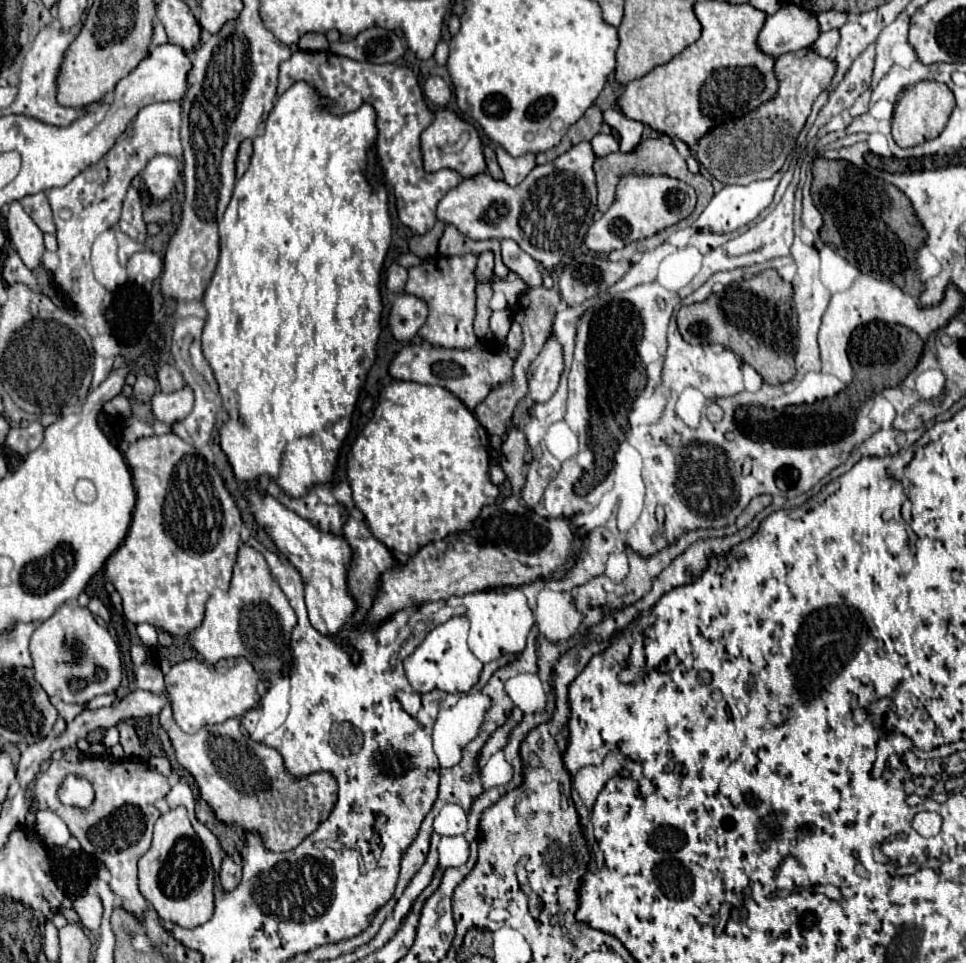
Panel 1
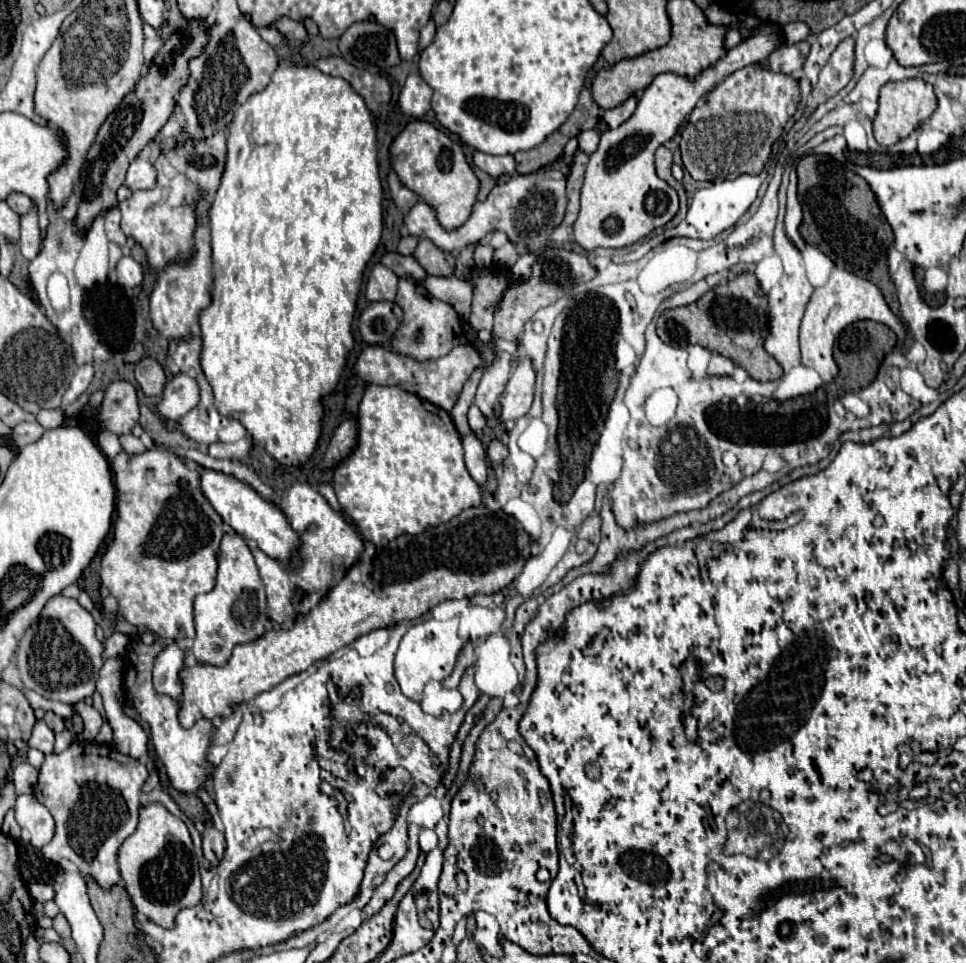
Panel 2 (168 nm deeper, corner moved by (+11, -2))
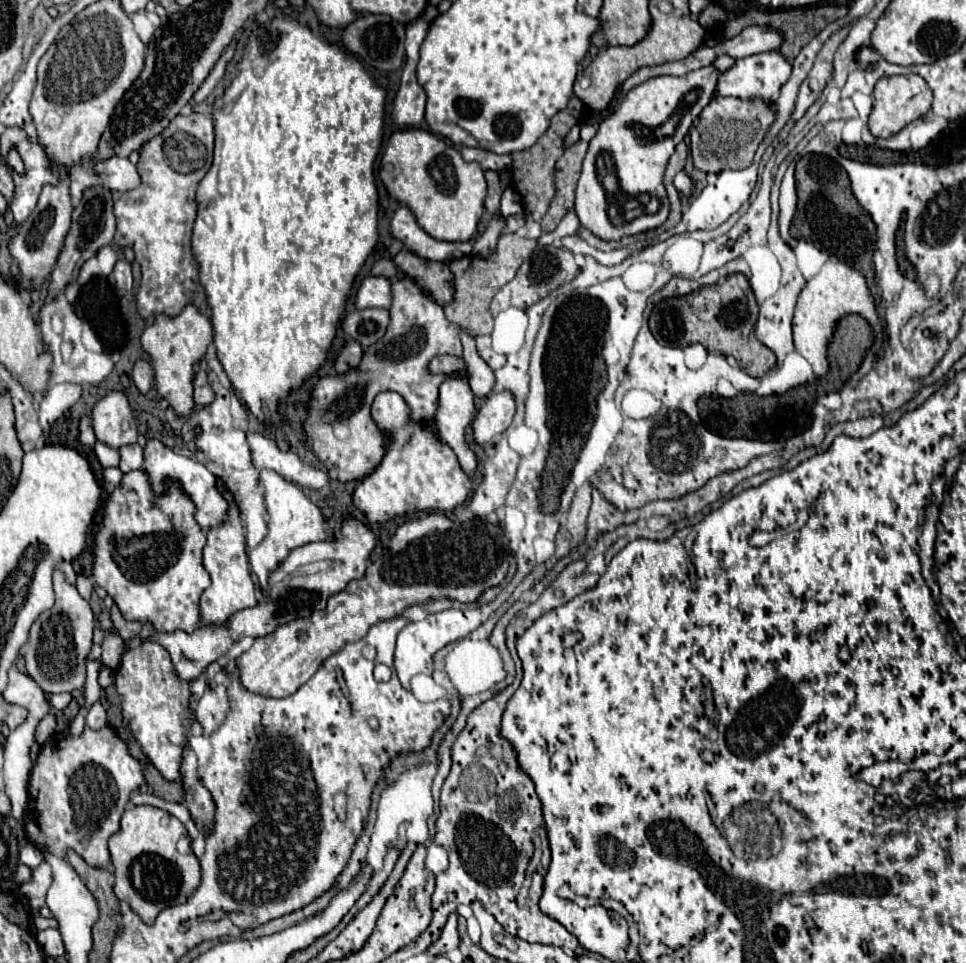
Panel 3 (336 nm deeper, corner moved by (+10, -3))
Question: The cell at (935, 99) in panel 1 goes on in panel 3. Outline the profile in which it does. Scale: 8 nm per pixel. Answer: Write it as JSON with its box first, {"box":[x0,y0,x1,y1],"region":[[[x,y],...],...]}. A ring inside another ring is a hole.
{"box":[868,75,932,137],"region":[[[896,75],[882,77],[874,87],[874,107],[868,117],[868,127],[874,137],[890,137],[904,129],[908,123],[928,113],[932,105],[932,89],[920,75]]]}

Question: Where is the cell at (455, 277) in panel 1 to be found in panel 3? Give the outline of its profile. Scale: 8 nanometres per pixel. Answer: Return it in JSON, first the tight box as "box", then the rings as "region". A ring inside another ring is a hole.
{"box":[302,277,462,483],"region":[[[400,277],[392,283],[392,317],[386,335],[376,341],[356,371],[322,377],[308,403],[308,417],[302,421],[306,445],[324,463],[326,471],[340,483],[360,481],[372,473],[382,461],[388,445],[388,435],[374,423],[370,415],[372,401],[382,391],[396,391],[410,407],[412,421],[428,421],[436,413],[438,387],[446,375],[430,375],[426,365],[436,355],[462,357],[458,329],[446,319],[444,309],[424,295],[410,279]]]}

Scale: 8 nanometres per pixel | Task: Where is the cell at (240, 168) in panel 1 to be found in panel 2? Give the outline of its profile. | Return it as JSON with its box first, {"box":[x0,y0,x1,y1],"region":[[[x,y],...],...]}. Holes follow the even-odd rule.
{"box":[119,132,227,270],"region":[[[225,132],[215,134],[207,140],[187,140],[183,148],[167,152],[157,158],[157,186],[153,190],[135,190],[131,198],[119,204],[121,208],[121,230],[133,236],[147,252],[153,270],[163,270],[169,262],[187,254],[193,248],[193,200],[197,198],[197,188],[205,190],[209,196],[219,188],[219,176],[223,176],[223,164],[227,160],[227,136]]]}

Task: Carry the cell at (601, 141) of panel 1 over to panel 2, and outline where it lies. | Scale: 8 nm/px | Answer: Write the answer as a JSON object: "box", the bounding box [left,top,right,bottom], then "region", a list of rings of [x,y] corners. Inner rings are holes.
{"box":[577,130,599,154],"region":[[[583,130],[579,136],[577,136],[577,142],[579,142],[579,150],[585,152],[585,154],[591,154],[595,152],[595,148],[599,146],[599,134],[595,130]]]}

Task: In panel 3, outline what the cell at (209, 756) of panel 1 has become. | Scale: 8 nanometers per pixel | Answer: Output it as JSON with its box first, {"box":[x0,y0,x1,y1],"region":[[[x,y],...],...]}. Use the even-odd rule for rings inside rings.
{"box":[116,643,190,781],"region":[[[142,643],[136,649],[128,649],[116,669],[116,689],[122,703],[122,715],[128,721],[128,729],[148,755],[152,765],[168,781],[180,779],[182,747],[190,735],[188,723],[188,683],[176,677],[172,669],[170,653],[158,643]]]}

